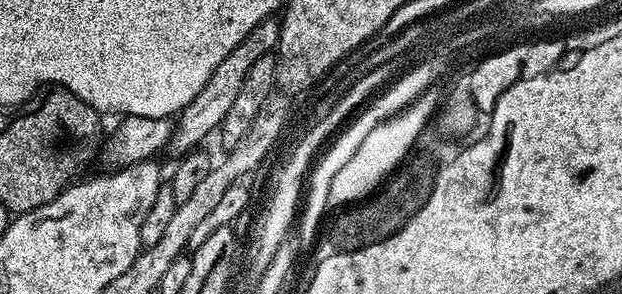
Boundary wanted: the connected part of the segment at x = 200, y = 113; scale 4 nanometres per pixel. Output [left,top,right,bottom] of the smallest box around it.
[170,17,279,155]

